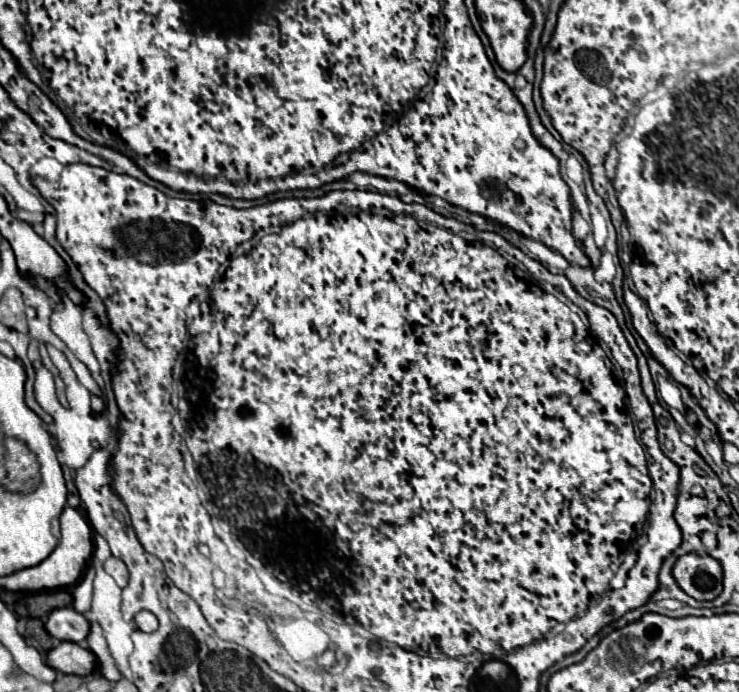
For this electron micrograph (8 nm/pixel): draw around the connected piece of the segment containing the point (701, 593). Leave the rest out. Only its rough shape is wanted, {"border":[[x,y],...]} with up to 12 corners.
{"border":[[706,555],[680,557],[676,583],[698,601],[722,593],[722,565]]}

